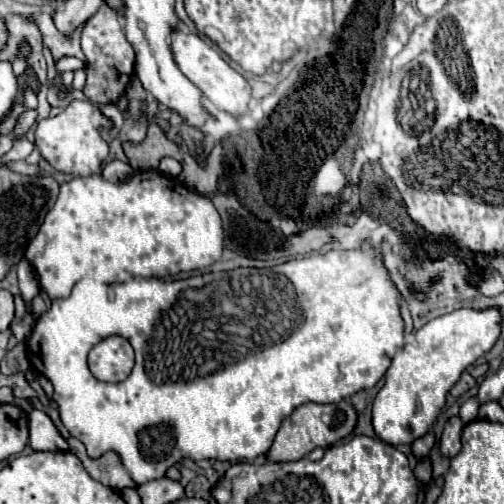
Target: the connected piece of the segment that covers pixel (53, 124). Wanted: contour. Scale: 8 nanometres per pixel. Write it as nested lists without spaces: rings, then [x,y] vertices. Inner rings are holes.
[[[71,101],[57,117],[47,117],[39,121],[35,129],[35,145],[43,159],[59,173],[87,177],[99,173],[109,155],[107,141],[99,135],[97,127],[109,127],[111,123],[99,113],[99,109],[89,101]]]

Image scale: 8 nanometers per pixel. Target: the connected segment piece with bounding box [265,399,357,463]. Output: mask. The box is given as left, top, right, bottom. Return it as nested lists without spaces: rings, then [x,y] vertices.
[[[343,399],[339,403],[333,405],[319,405],[319,403],[305,403],[301,407],[297,407],[281,425],[279,433],[275,435],[275,441],[271,445],[271,449],[267,451],[267,459],[269,461],[299,461],[305,455],[309,455],[315,447],[331,447],[333,443],[337,443],[339,439],[347,437],[357,421],[357,413],[353,409],[353,405]]]

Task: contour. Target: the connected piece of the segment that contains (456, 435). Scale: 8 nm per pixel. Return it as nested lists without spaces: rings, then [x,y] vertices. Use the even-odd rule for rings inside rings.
[[[455,415],[445,423],[443,429],[443,437],[441,437],[441,453],[447,457],[455,457],[461,449],[461,431],[463,431],[465,423]]]

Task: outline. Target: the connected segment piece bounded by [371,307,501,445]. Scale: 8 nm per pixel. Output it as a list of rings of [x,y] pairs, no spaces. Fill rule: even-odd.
[[[491,307],[485,311],[459,309],[457,313],[437,317],[427,325],[423,325],[415,333],[413,343],[407,343],[405,349],[395,355],[391,367],[387,369],[385,385],[381,387],[381,391],[373,401],[371,423],[375,435],[389,445],[411,445],[415,439],[423,437],[429,431],[429,427],[437,421],[437,415],[447,401],[447,393],[459,381],[461,373],[495,345],[495,341],[499,339],[499,323],[501,323],[501,313],[497,307]]]

